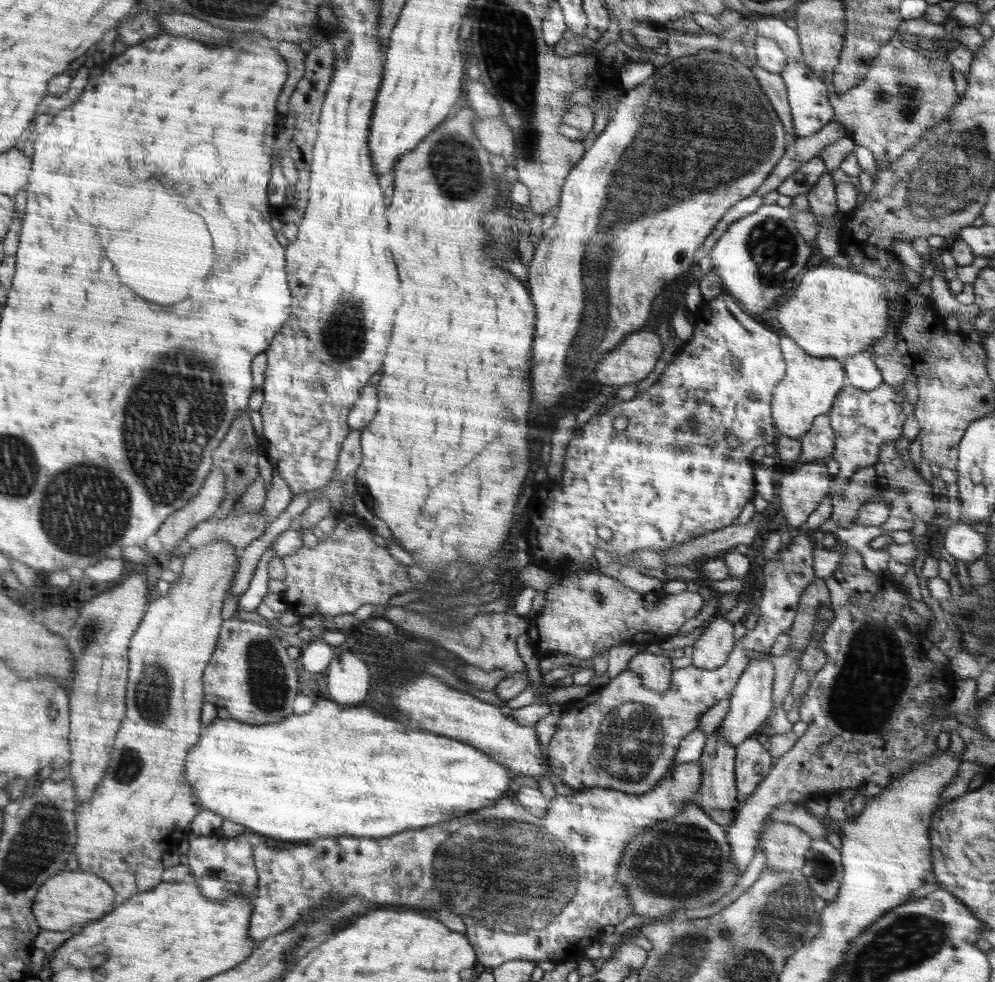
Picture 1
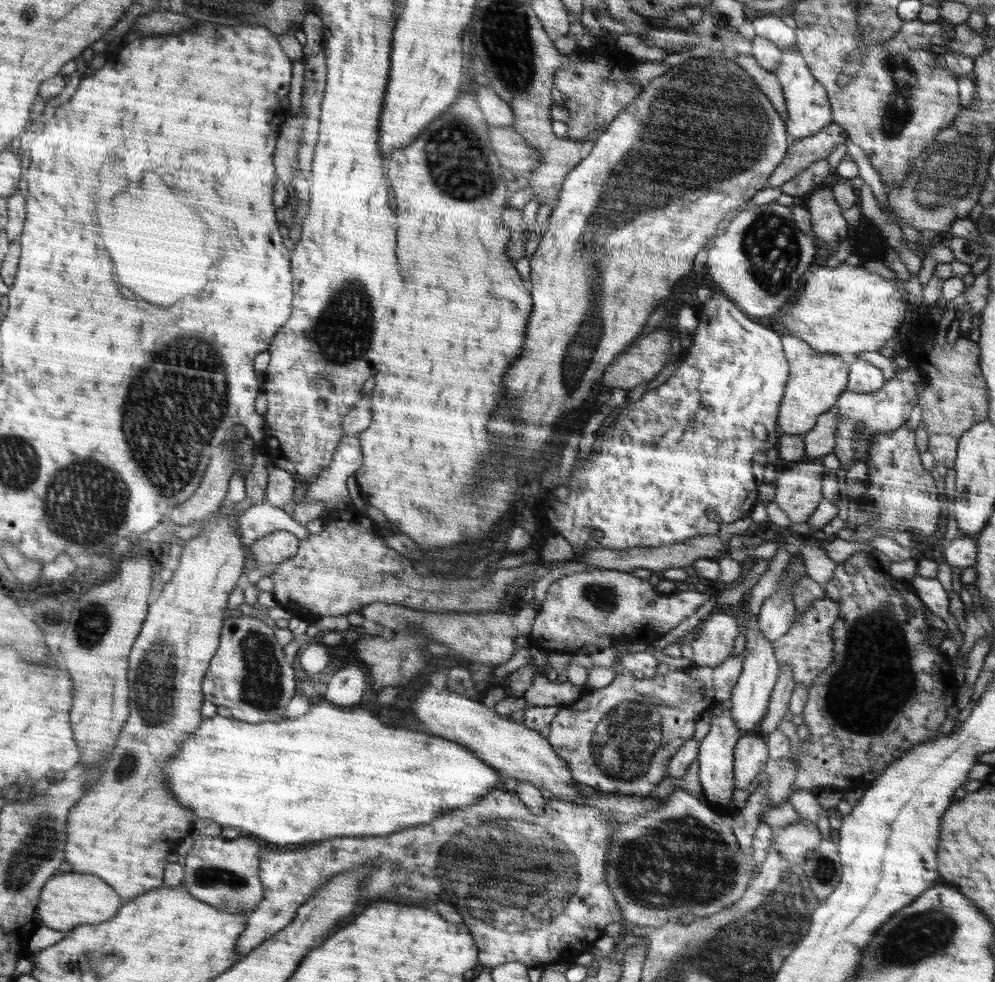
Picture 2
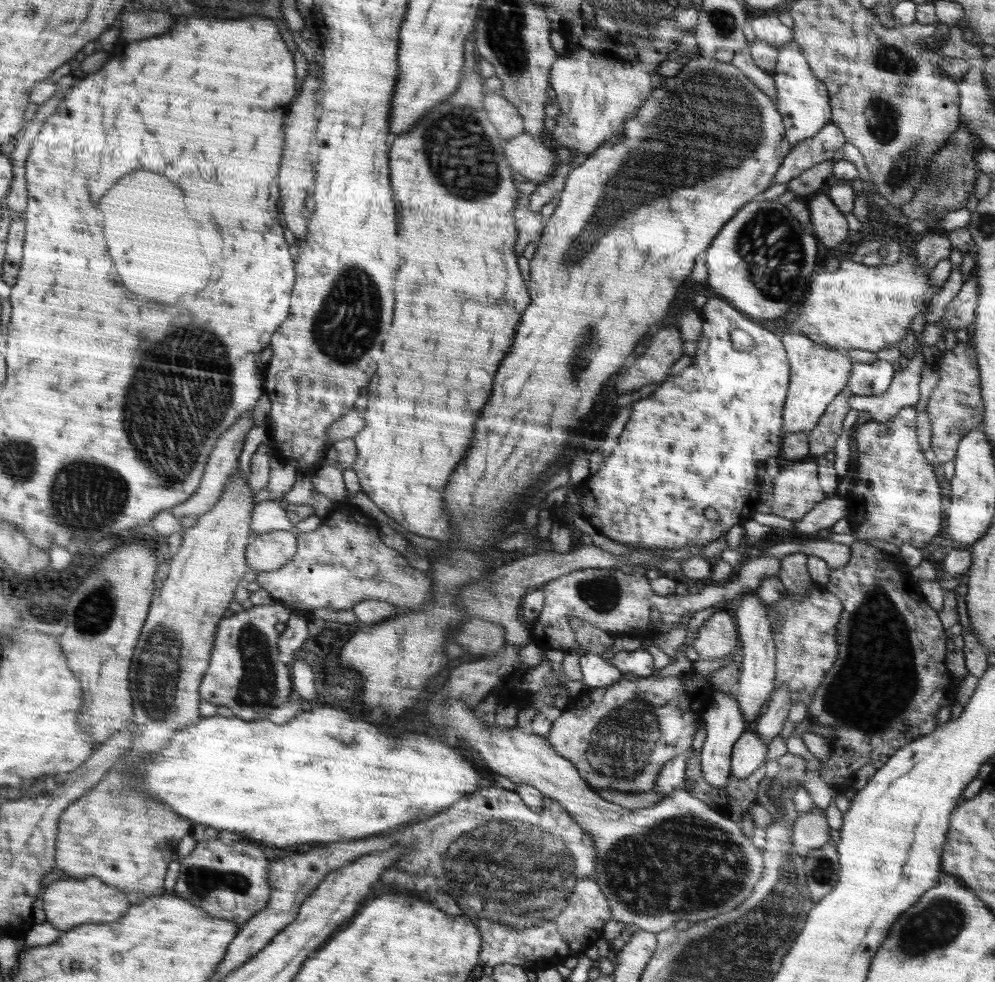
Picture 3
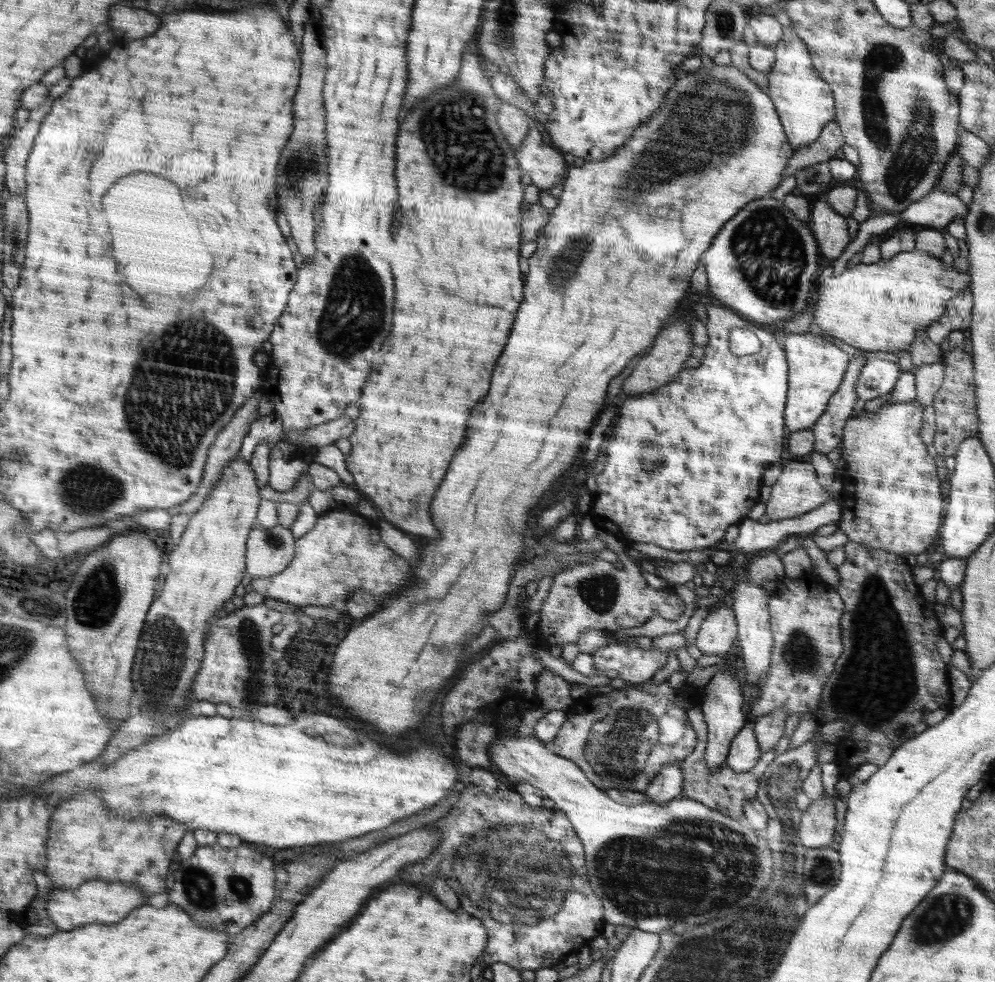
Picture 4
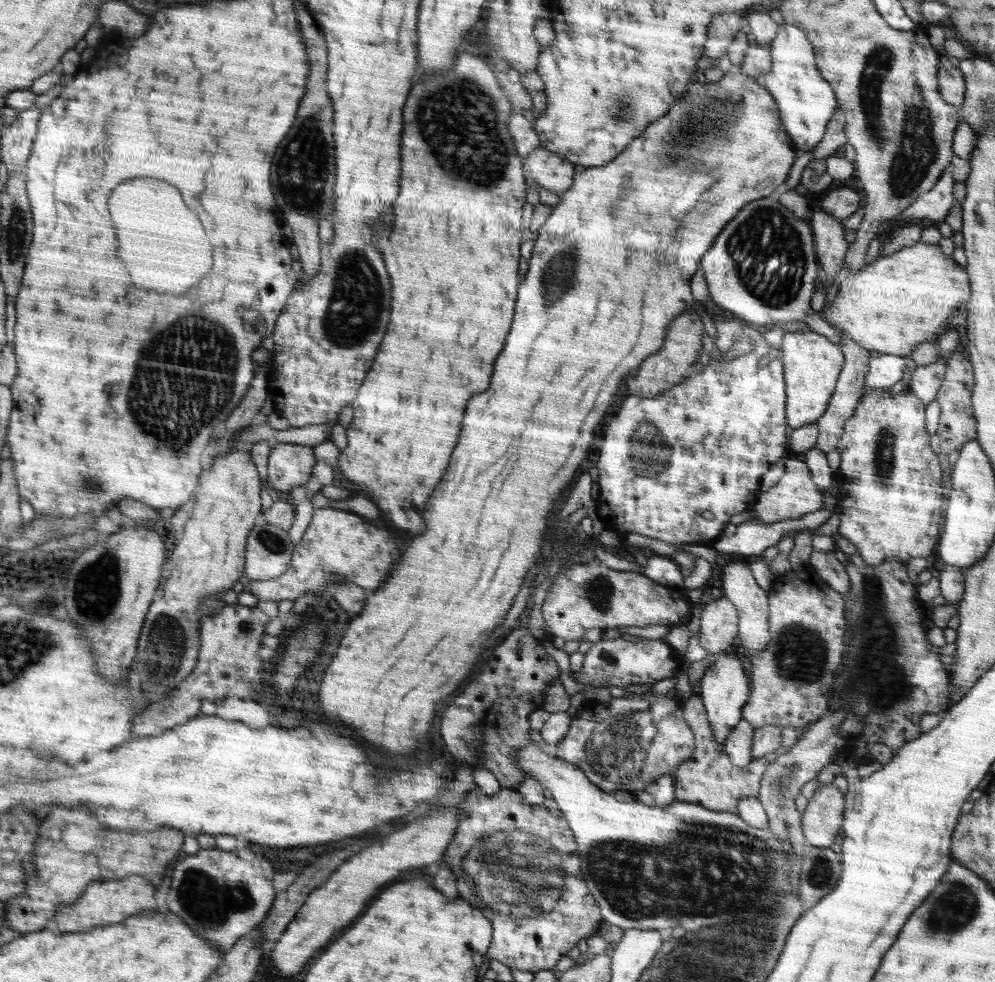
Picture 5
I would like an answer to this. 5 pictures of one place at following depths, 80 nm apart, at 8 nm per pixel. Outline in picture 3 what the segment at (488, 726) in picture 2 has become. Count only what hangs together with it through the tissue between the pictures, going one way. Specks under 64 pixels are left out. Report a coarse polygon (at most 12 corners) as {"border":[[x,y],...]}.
{"border":[[485,727],[436,728],[558,801],[594,841],[611,919],[658,933],[740,906],[763,854],[679,788],[627,809],[546,737]]}

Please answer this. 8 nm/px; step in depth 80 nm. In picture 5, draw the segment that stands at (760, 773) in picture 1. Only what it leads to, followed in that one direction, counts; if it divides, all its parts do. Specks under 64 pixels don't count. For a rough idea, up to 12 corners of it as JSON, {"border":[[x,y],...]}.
{"border":[[742,719],[723,742],[734,766],[752,759],[755,728]]}

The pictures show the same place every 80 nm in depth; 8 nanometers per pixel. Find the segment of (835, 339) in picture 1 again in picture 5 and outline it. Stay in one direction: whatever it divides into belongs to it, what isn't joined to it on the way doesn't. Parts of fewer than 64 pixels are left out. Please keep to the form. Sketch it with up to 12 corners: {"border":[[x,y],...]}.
{"border":[[918,241],[843,279],[828,311],[868,351],[938,344],[967,270]]}

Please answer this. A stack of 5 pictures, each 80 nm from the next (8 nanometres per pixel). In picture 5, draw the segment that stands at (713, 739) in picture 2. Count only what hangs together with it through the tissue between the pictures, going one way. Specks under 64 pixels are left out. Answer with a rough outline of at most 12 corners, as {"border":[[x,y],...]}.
{"border":[[717,654],[701,678],[714,740],[723,750],[742,718],[748,677],[734,655]]}

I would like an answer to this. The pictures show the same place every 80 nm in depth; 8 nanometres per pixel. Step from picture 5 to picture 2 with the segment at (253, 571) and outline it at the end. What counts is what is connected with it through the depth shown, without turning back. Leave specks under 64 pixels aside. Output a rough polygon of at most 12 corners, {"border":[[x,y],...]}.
{"border":[[277,530],[250,545],[260,569],[297,553],[299,538]]}

